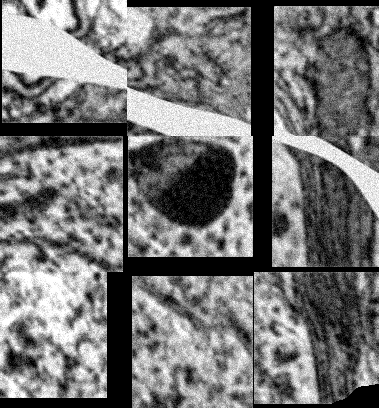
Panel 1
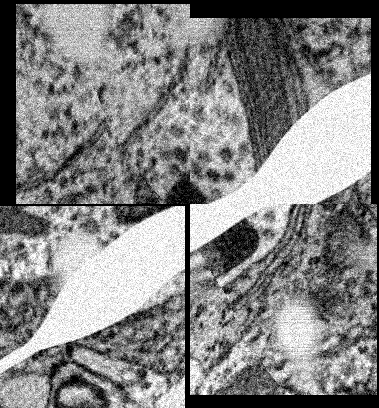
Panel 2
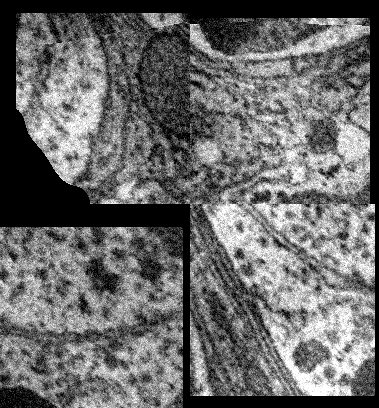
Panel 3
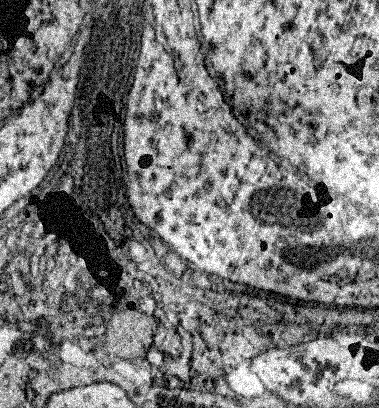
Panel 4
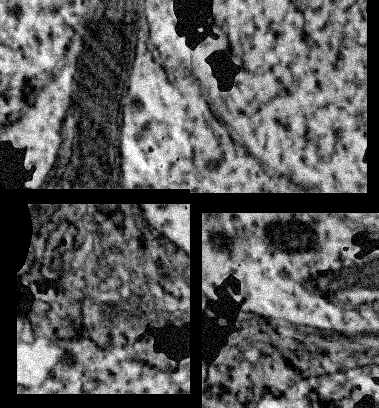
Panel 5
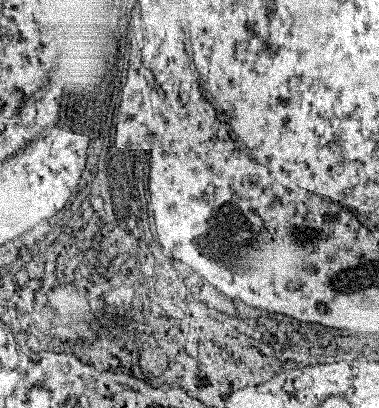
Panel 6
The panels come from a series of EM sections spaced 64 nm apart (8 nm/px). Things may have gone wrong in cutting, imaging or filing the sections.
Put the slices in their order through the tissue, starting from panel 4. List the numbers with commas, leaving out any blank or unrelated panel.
4, 5, 6, 2, 1, 3

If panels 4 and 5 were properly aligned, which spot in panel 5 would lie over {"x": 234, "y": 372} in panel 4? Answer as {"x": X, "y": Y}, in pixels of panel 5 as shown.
{"x": 279, "y": 403}

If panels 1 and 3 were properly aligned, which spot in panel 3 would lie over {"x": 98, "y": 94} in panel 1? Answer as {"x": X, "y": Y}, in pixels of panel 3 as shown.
{"x": 361, "y": 68}

